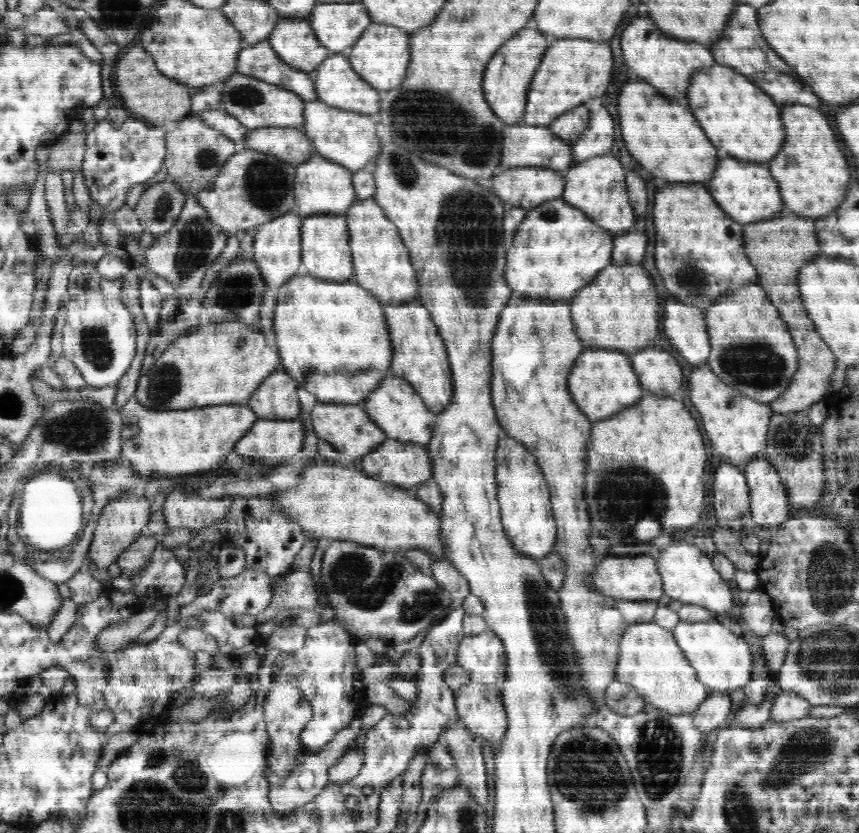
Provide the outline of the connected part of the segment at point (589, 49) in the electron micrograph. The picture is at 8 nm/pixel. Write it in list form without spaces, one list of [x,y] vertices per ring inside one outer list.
[[[583,37],[552,40],[536,70],[532,88],[528,90],[526,114],[522,122],[548,127],[560,114],[572,110],[576,104],[584,104],[586,100],[604,94],[606,88],[610,86],[612,74],[614,74],[614,54],[608,42]]]

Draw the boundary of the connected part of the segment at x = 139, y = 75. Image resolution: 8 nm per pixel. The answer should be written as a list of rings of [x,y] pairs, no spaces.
[[[142,45],[130,46],[116,62],[116,95],[131,116],[146,120],[158,128],[164,124],[174,126],[177,121],[191,114],[192,90],[168,78],[156,67],[155,57]]]

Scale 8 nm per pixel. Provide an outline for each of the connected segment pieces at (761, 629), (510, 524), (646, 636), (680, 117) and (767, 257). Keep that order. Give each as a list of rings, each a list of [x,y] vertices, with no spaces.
[[[762,589],[740,591],[738,596],[738,608],[744,618],[744,622],[750,626],[752,632],[764,637],[770,634],[774,624],[774,610],[772,610],[771,596]]]
[[[503,435],[496,453],[495,481],[501,523],[512,546],[522,554],[541,559],[555,548],[557,524],[551,508],[551,496],[536,457],[516,439]]]
[[[657,622],[632,624],[624,631],[620,640],[620,661],[616,681],[630,684],[646,703],[665,710],[669,714],[694,713],[710,694],[700,682],[691,661],[674,640],[671,630],[662,628]]]
[[[631,76],[624,82],[618,95],[618,118],[626,148],[632,158],[648,172],[664,178],[664,182],[706,184],[718,166],[718,150],[706,138],[698,120],[683,101],[672,100],[658,94],[646,81]]]
[[[793,213],[782,214],[759,223],[748,224],[745,229],[748,232],[746,254],[759,273],[759,286],[767,293],[772,304],[779,309],[779,315],[790,329],[799,353],[799,370],[796,371],[787,390],[771,402],[771,407],[778,414],[796,413],[804,408],[810,408],[816,402],[827,400],[828,386],[832,382],[832,374],[837,363],[832,349],[816,331],[814,321],[808,316],[807,307],[799,290],[799,274],[802,268],[822,256],[815,219],[800,217]]]

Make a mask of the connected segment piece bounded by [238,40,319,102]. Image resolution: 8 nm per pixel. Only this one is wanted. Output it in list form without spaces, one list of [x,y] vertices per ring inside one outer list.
[[[268,40],[243,47],[238,59],[240,74],[253,76],[268,84],[291,90],[302,97],[305,102],[319,100],[318,87],[313,77],[314,72],[300,71],[284,63]]]

